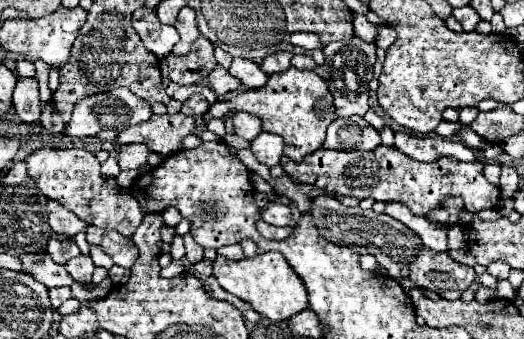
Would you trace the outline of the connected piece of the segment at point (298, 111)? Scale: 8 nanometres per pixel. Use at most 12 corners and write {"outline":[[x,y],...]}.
{"outline":[[288,68],[262,88],[212,104],[258,116],[302,162],[322,148],[336,118],[326,82]]}

